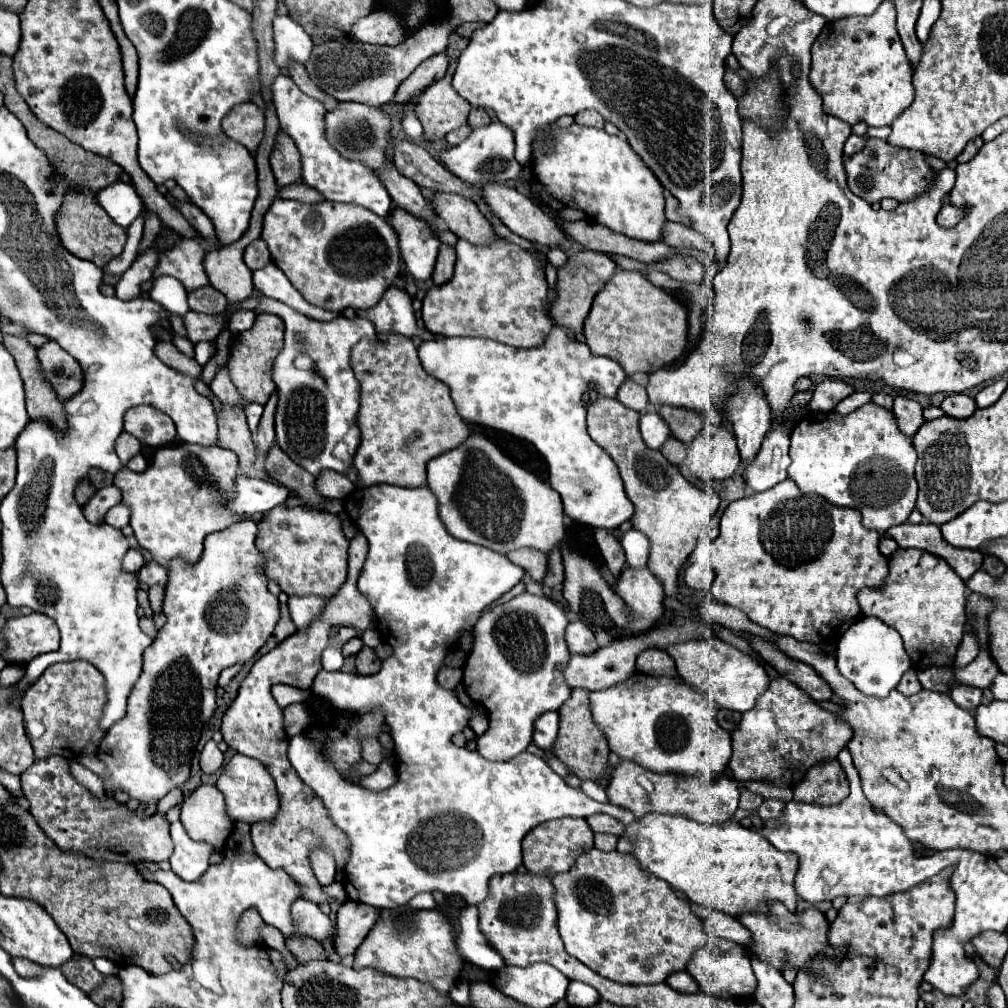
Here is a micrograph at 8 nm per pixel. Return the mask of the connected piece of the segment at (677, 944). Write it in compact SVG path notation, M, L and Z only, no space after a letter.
M592 848L582 854L568 872L556 874L552 884L556 892L554 902L558 908L558 930L566 952L608 980L620 984L664 982L672 972L684 970L694 948L700 948L708 940L704 922L690 910L690 904L678 898L668 882L648 876L632 854Z

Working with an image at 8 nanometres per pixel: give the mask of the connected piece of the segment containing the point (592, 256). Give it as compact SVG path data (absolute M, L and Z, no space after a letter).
M592 250L574 252L568 258L566 266L558 270L558 298L550 306L550 316L554 318L554 322L558 326L568 326L576 334L580 334L582 326L584 326L584 318L590 312L594 296L598 294L598 290L602 290L606 286L606 282L612 278L616 268L618 268L616 262L608 254L592 252Z

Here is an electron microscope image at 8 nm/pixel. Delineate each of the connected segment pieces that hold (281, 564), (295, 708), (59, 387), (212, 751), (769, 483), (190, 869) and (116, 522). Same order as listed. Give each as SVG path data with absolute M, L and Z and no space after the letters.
M276 506L274 510L266 512L264 518L258 522L258 536L256 536L258 550L264 556L264 566L262 572L268 580L274 580L282 592L288 596L320 596L320 598L332 598L340 586L346 582L348 574L348 540L342 532L342 520L336 514L322 512L322 510L312 510L304 506Z
M290 704L284 708L284 730L288 736L304 734L304 730L310 726L310 712L306 704Z
M46 342L38 348L38 364L42 370L42 376L52 386L58 398L66 400L74 396L82 388L82 368L80 364L58 344Z
M214 740L206 742L206 746L204 746L202 754L200 754L200 768L202 768L202 772L214 774L214 772L218 772L222 768L222 764L224 764L224 756L218 750L216 742Z
M774 422L772 428L766 432L758 454L744 464L744 484L752 488L752 492L764 492L788 478L788 448L794 426L796 422Z
M172 822L172 840L174 840L174 854L170 856L172 872L176 872L180 878L192 882L202 876L208 868L208 858L212 854L212 848L206 842L194 842L184 832L180 822Z
M124 502L116 504L114 508L108 510L104 522L110 524L110 526L114 526L114 528L124 528L124 526L128 526L128 524L130 524L130 508L126 508Z

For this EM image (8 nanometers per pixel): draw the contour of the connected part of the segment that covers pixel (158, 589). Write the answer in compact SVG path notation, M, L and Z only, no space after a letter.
M152 586L148 590L148 596L150 596L150 606L154 612L160 612L162 610L162 600L164 600L164 586Z

